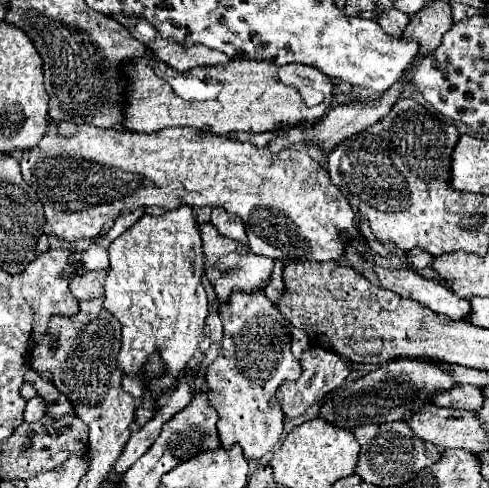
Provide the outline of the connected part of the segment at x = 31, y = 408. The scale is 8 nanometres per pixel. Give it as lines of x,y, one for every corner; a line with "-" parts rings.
34,396
28,404
26,404
26,412
24,412
24,422
38,422
42,416
44,416
44,410
46,410
46,404
40,396

